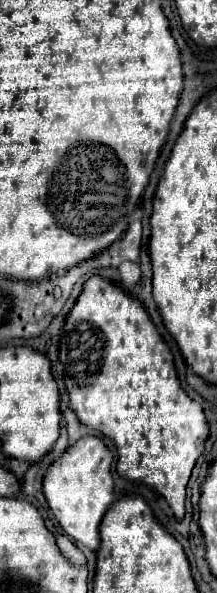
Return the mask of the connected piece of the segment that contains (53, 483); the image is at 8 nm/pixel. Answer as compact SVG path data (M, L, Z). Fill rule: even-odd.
M83 437L75 445L67 447L67 451L47 469L43 479L43 495L63 531L93 551L99 547L99 523L113 503L111 463L113 455L101 439Z

